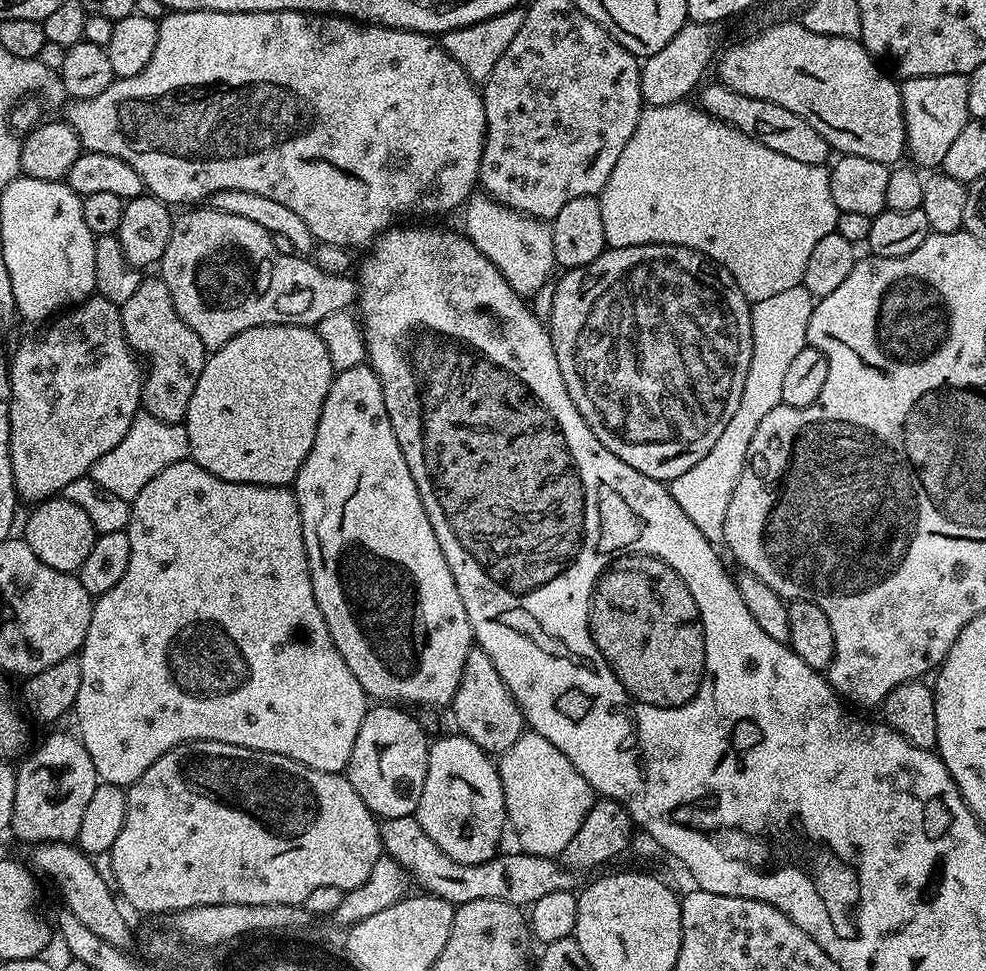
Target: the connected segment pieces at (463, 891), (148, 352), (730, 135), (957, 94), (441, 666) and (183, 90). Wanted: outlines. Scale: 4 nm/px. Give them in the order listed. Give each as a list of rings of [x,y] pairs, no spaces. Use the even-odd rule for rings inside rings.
[[[415,815],[390,818],[380,826],[380,843],[383,851],[397,860],[408,871],[417,889],[430,896],[441,896],[453,906],[475,900],[501,900],[507,904],[530,906],[538,898],[555,892],[576,892],[577,873],[564,867],[551,856],[530,856],[523,850],[511,854],[497,854],[481,864],[454,862],[422,830]]]
[[[152,274],[149,280],[148,277],[141,279],[138,290],[134,290],[134,295],[126,298],[119,309],[126,342],[146,365],[144,389],[140,392],[143,411],[148,411],[154,419],[161,420],[164,424],[176,424],[179,420],[181,423],[187,417],[190,398],[194,398],[194,386],[198,386],[198,378],[204,369],[206,349],[202,338],[198,338],[198,334],[194,334],[194,330],[190,330],[190,326],[182,322],[178,310],[174,310],[174,298],[170,298],[170,290],[159,275]]]
[[[681,102],[657,108],[648,106],[641,111],[638,126],[634,126],[634,134],[630,134],[630,142],[626,142],[626,150],[622,150],[614,170],[610,170],[606,186],[598,193],[602,206],[602,230],[606,230],[606,245],[608,248],[621,248],[643,244],[673,244],[693,248],[695,252],[701,252],[702,255],[711,258],[714,263],[721,264],[732,275],[734,282],[738,282],[742,294],[749,302],[770,298],[774,294],[790,290],[790,286],[803,284],[806,262],[810,262],[814,246],[818,246],[818,241],[826,238],[826,234],[836,230],[836,219],[841,212],[834,206],[828,174],[829,169],[825,165],[807,164],[794,158],[786,158],[786,154],[778,154],[778,150],[770,150],[770,146],[762,146],[762,142],[742,134],[737,128],[731,128],[721,120],[715,120],[709,112],[695,103]]]
[[[958,74],[914,76],[900,84],[906,152],[909,157],[912,155],[913,165],[928,168],[924,170],[943,165],[946,150],[950,150],[954,138],[962,134],[962,126],[966,126],[970,119],[966,106],[967,89],[968,77]]]
[[[360,363],[352,369],[342,369],[333,375],[326,402],[322,406],[322,414],[318,418],[314,446],[310,454],[306,454],[306,462],[302,462],[298,470],[294,491],[302,518],[302,538],[308,555],[314,598],[330,630],[330,638],[334,638],[334,646],[338,646],[338,654],[342,654],[346,666],[350,666],[350,674],[358,678],[362,690],[376,702],[451,705],[458,690],[458,682],[462,678],[462,666],[466,666],[466,654],[474,647],[472,627],[466,618],[466,606],[462,606],[462,594],[458,594],[458,586],[454,586],[454,574],[450,574],[450,566],[446,566],[446,558],[442,558],[442,546],[438,546],[438,538],[434,538],[434,526],[430,526],[430,518],[426,518],[418,486],[410,474],[410,466],[406,466],[406,458],[398,446],[394,426],[390,426],[380,379],[367,363]]]
[[[172,10],[159,21],[158,27],[158,42],[144,69],[133,76],[113,79],[112,84],[94,98],[69,103],[66,123],[77,132],[83,151],[114,154],[114,158],[122,158],[122,162],[128,162],[138,170],[145,189],[165,204],[192,206],[207,201],[218,190],[246,190],[262,194],[262,198],[274,198],[274,202],[282,202],[282,206],[290,206],[290,210],[310,226],[319,243],[357,250],[371,245],[377,236],[399,221],[396,220],[399,216],[436,216],[439,212],[452,212],[473,195],[484,153],[484,97],[481,89],[464,73],[462,66],[458,66],[455,58],[448,55],[435,35],[407,32],[401,28],[381,28],[331,14],[263,10]]]

